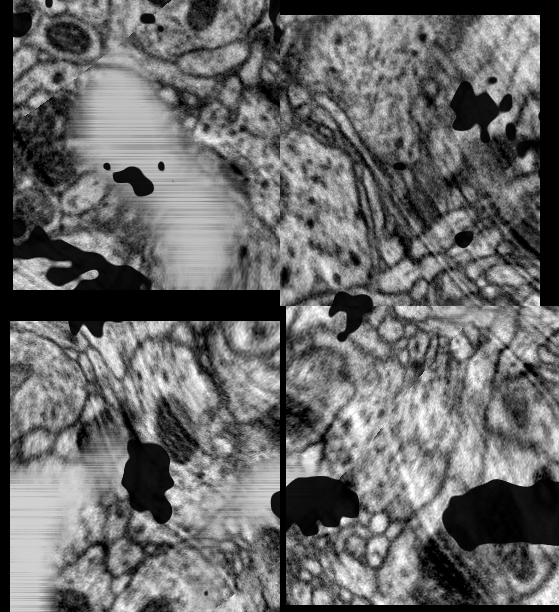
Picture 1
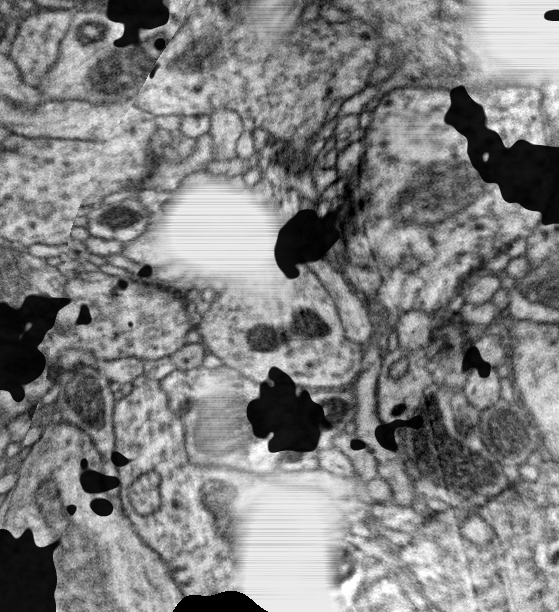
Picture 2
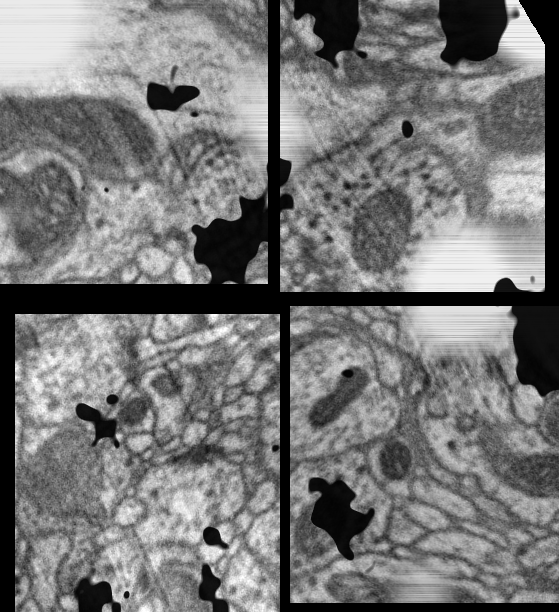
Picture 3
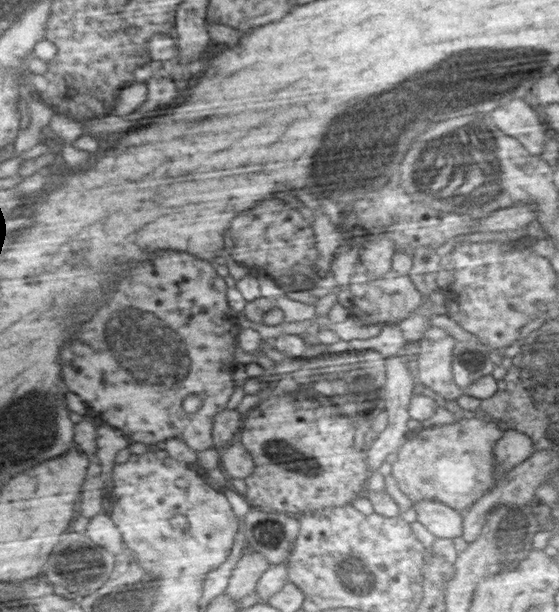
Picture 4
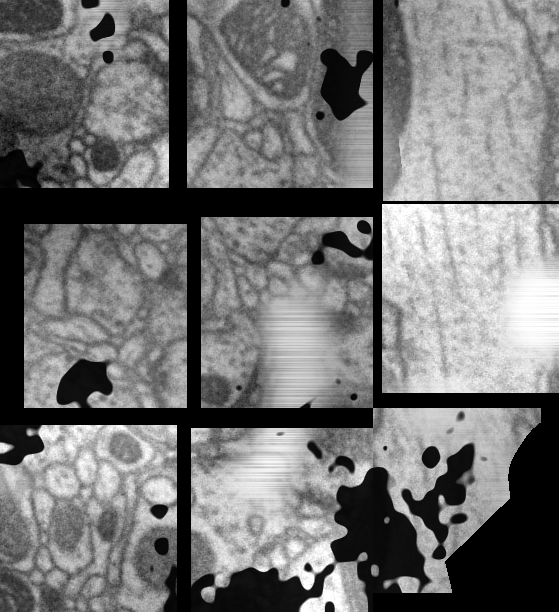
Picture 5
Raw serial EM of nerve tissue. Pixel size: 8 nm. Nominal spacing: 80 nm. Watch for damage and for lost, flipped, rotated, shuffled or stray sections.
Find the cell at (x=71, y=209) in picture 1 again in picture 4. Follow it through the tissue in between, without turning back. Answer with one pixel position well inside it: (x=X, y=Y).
(x=100, y=529)

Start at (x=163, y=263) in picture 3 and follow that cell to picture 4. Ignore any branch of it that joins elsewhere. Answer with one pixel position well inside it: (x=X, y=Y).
(x=375, y=256)

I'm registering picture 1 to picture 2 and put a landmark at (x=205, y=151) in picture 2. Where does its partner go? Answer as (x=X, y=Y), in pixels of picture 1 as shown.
(x=349, y=552)

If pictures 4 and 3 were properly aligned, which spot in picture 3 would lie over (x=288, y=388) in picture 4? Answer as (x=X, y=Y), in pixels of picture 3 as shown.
(x=312, y=331)

